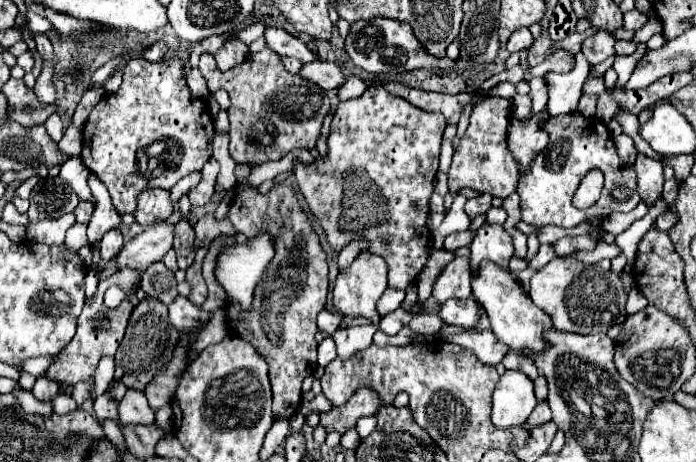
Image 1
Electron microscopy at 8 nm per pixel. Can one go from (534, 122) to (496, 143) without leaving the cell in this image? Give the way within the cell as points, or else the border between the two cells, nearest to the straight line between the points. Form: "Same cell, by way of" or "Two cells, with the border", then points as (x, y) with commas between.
Two cells, with the border (513, 119), (510, 122), (507, 139), (510, 152), (517, 157), (518, 164), (521, 165), (521, 175)

